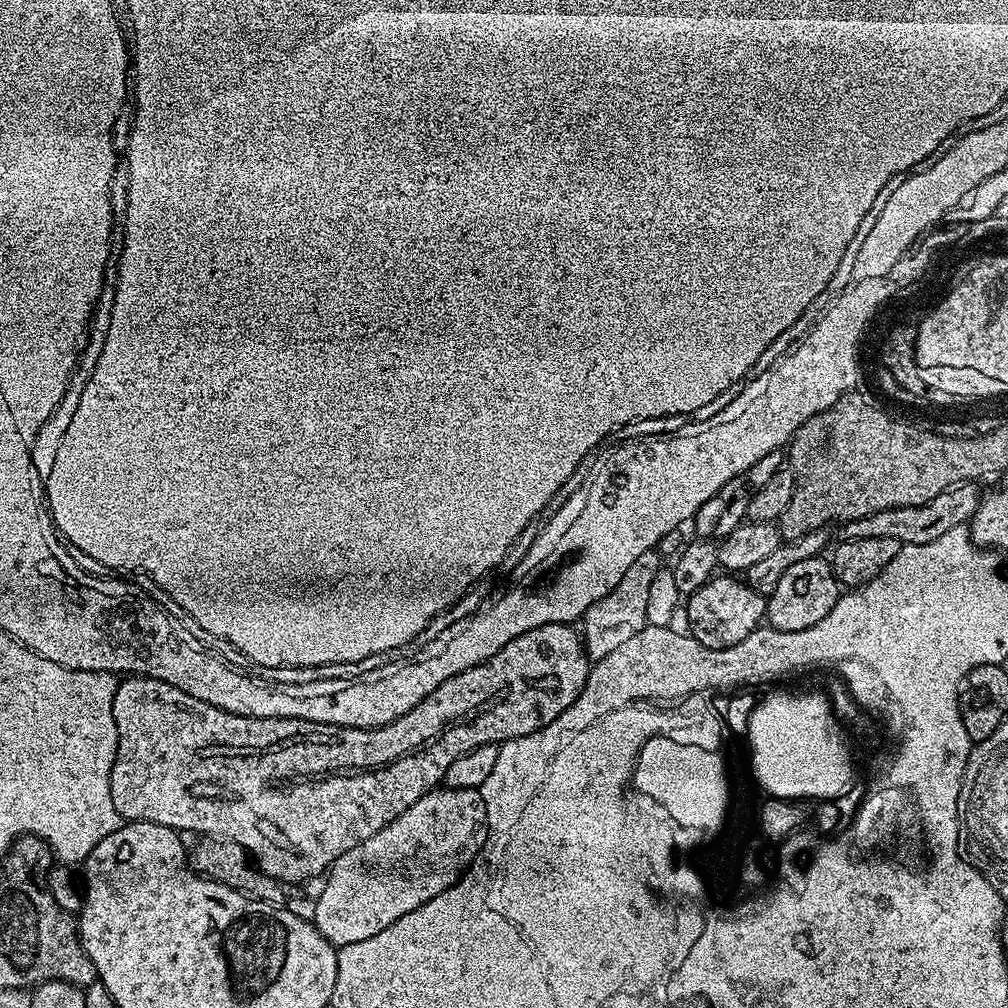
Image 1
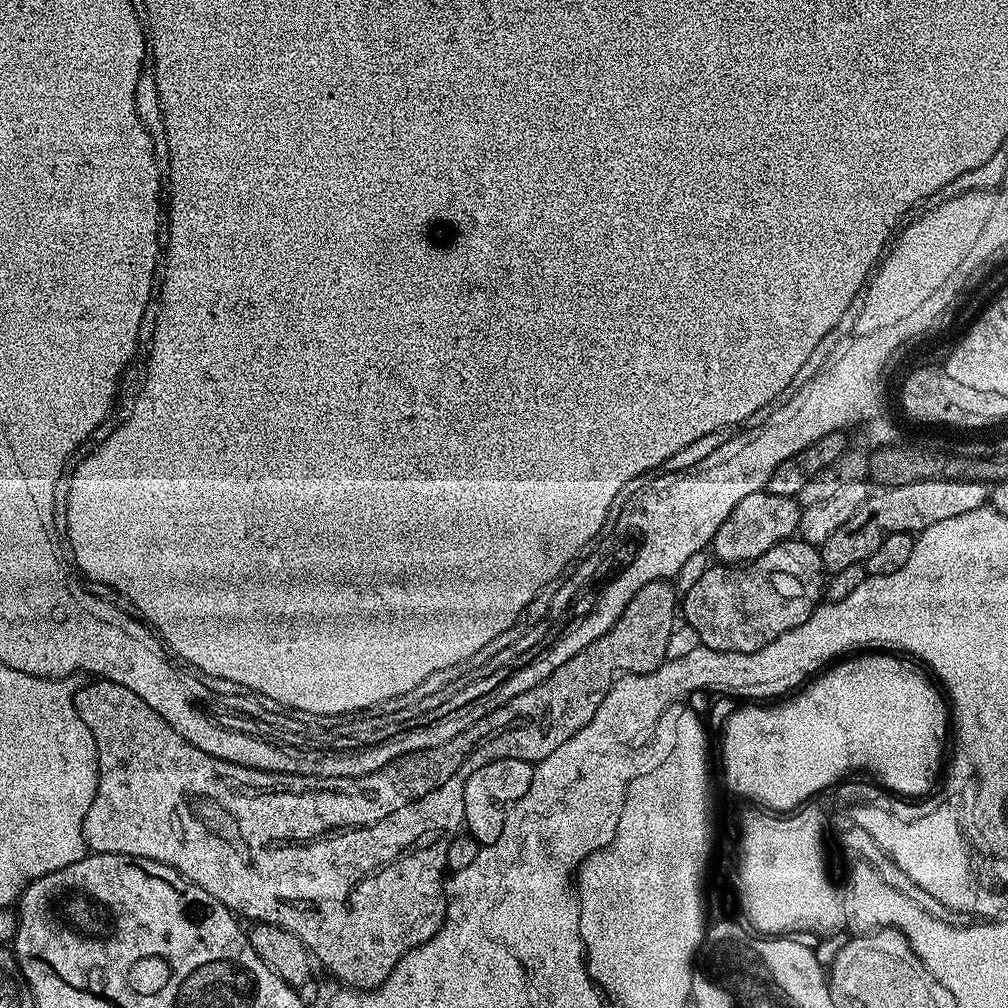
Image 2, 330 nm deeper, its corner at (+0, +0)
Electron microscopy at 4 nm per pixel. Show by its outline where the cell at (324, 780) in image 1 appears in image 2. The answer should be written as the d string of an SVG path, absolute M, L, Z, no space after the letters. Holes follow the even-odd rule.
M668 580L646 582L646 586L642 586L642 590L638 590L634 594L634 598L630 598L630 602L626 606L626 610L622 610L618 622L614 622L614 626L610 626L610 630L606 634L602 634L602 638L590 642L590 646L586 646L578 654L574 654L574 658L562 662L562 666L558 666L558 670L554 670L554 674L550 674L545 680L538 682L538 686L510 698L510 702L506 702L498 710L486 714L481 720L471 724L462 734L450 738L445 744L440 744L437 748L424 748L421 752L407 752L405 756L397 756L392 763L377 767L375 772L368 772L365 776L334 776L331 774L312 776L313 774L303 772L267 772L266 770L216 758L208 754L206 750L200 750L198 746L188 742L174 726L168 724L166 718L155 712L142 698L138 698L138 694L134 694L134 690L126 690L126 686L118 686L118 682L97 679L92 682L96 684L90 685L89 688L88 685L81 687L74 697L76 709L82 718L82 722L86 722L90 734L94 734L94 742L100 758L100 782L94 802L84 819L84 840L87 841L92 852L130 854L138 858L157 860L170 865L171 868L176 868L187 880L192 880L198 886L202 886L202 890L206 890L206 894L214 894L214 898L218 898L218 902L225 904L237 917L243 918L245 921L248 919L248 922L276 924L280 928L285 928L287 932L294 933L308 947L309 953L319 963L321 960L338 979L344 980L340 982L345 985L356 990L379 988L382 982L386 982L386 978L392 973L394 966L398 966L398 962L407 952L422 946L430 938L434 938L434 934L438 934L438 930L444 924L444 915L446 914L444 886L446 869L448 868L447 847L450 846L450 842L453 842L456 836L461 834L465 827L463 788L466 786L467 779L479 767L486 766L487 763L494 762L495 759L516 758L531 762L541 760L546 758L546 754L558 750L558 746L562 746L562 742L574 738L574 734L578 734L578 730L582 730L582 726L586 726L590 722L590 718L594 718L598 706L602 706L602 698L606 698L606 694L617 676L646 674L658 670L664 665L665 660L667 660L666 646L670 642L671 632L678 627L676 616L678 620L677 589ZM502 724L504 724L502 734L488 740L482 748L478 748L474 754L470 754L470 758L466 758L466 752L472 748L472 744L478 738L482 738L484 734L488 734L490 730L494 730Z

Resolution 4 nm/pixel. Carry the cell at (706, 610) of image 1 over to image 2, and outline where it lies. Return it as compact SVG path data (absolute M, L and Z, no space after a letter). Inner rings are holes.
M793 538L784 540L778 546L766 550L766 554L762 554L757 560L750 560L746 564L741 564L739 566L709 566L700 579L698 579L698 582L695 582L694 586L683 593L682 616L686 621L686 624L694 629L694 631L698 632L703 647L709 648L710 650L718 650L719 652L757 652L758 650L762 650L762 646L774 642L774 638L778 638L782 634L794 630L794 626L802 626L802 622L809 620L809 618L812 617L813 612L820 607L825 592L826 573L824 570L824 563L820 557L819 547L814 544L808 544L803 538Z

